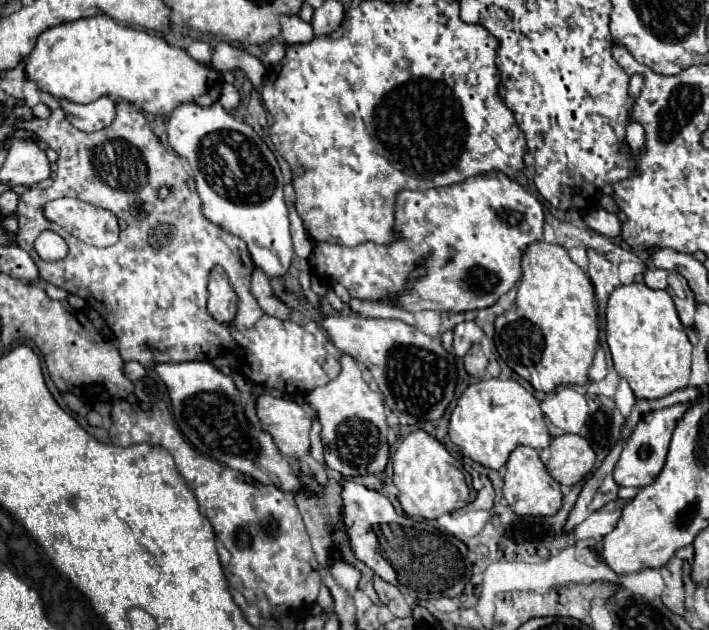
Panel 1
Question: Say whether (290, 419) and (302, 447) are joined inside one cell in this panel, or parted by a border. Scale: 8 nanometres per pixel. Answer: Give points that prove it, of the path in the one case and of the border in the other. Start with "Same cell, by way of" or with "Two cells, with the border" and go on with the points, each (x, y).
Same cell, by way of (300, 447)

